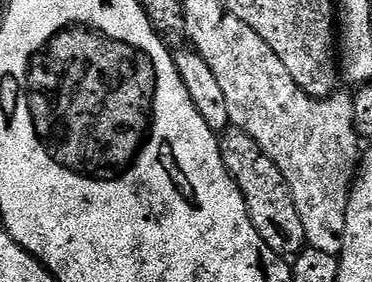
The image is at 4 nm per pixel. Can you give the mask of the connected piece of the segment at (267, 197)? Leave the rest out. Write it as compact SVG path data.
M235 129L222 140L225 169L235 178L235 183L247 202L247 212L265 245L273 249L273 253L284 257L294 257L307 246L305 225L301 225L301 213L297 213L297 205L293 201L293 193L277 165L273 165L273 157L241 130Z

